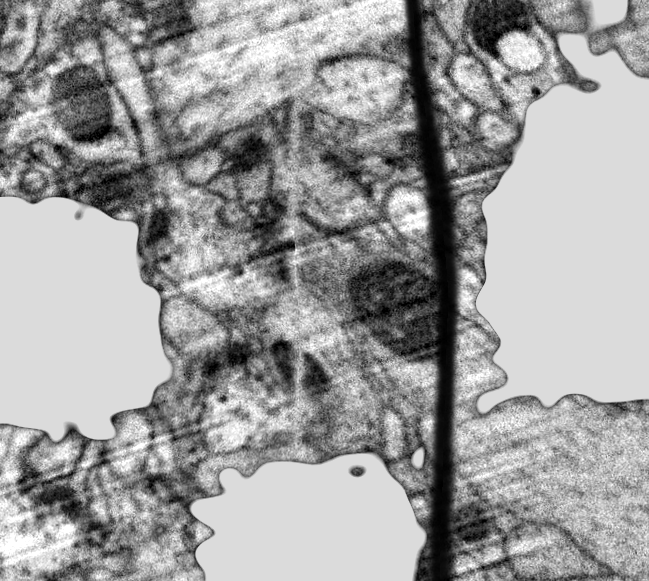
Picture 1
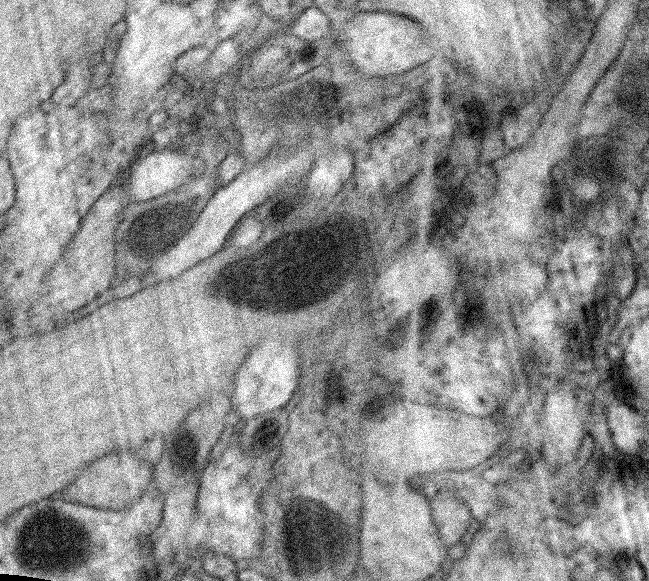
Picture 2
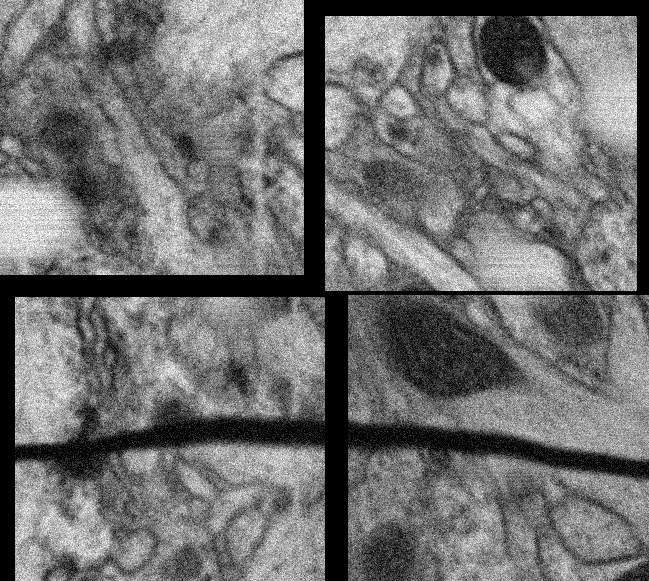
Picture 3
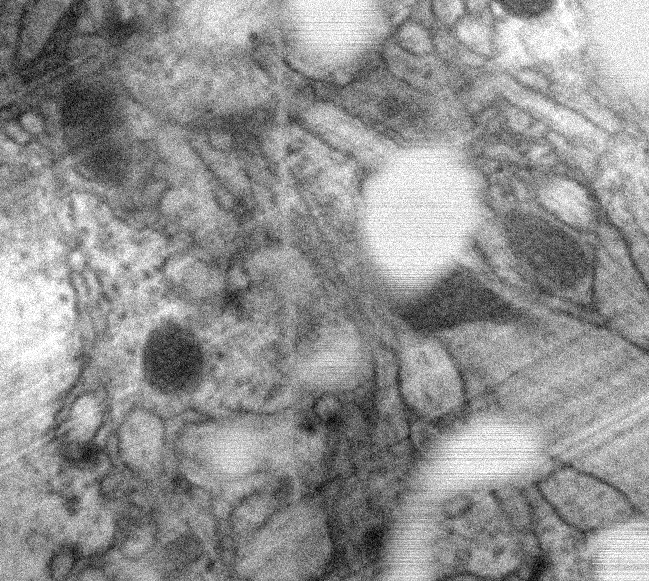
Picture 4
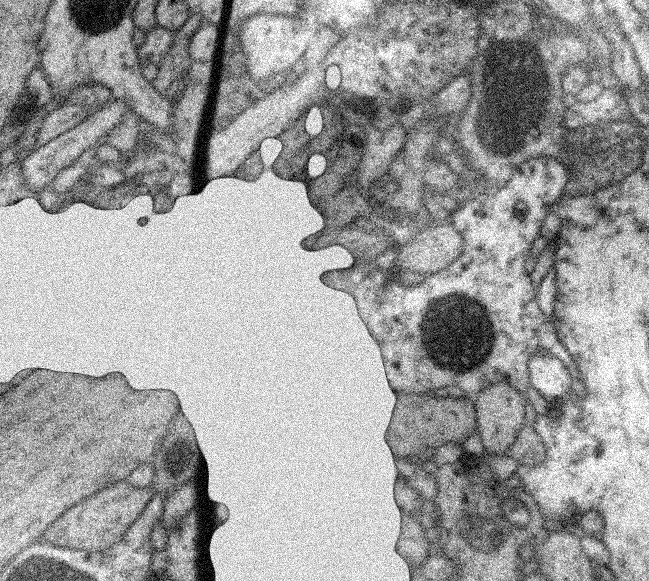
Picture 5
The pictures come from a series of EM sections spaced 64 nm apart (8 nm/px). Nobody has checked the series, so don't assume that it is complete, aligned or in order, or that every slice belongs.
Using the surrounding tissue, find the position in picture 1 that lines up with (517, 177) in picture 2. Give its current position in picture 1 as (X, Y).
(197, 211)

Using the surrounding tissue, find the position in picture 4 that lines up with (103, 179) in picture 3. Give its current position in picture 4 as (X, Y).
(126, 154)

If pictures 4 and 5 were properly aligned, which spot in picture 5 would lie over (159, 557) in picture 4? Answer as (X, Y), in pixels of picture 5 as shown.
(496, 528)

